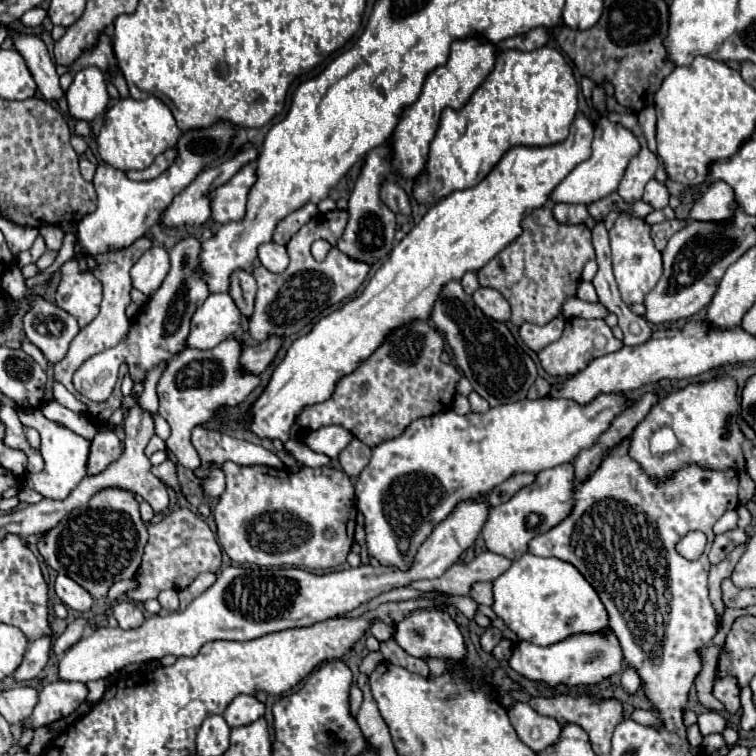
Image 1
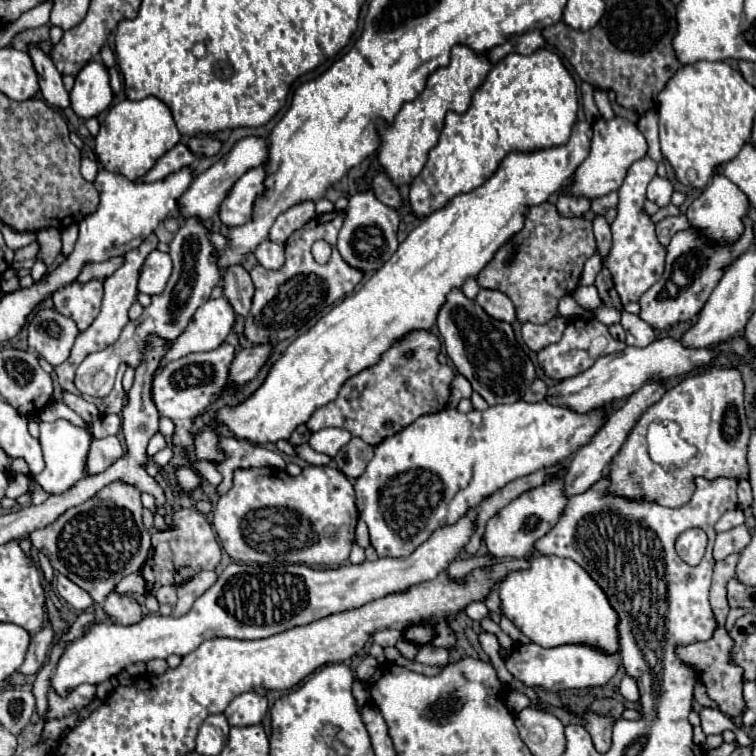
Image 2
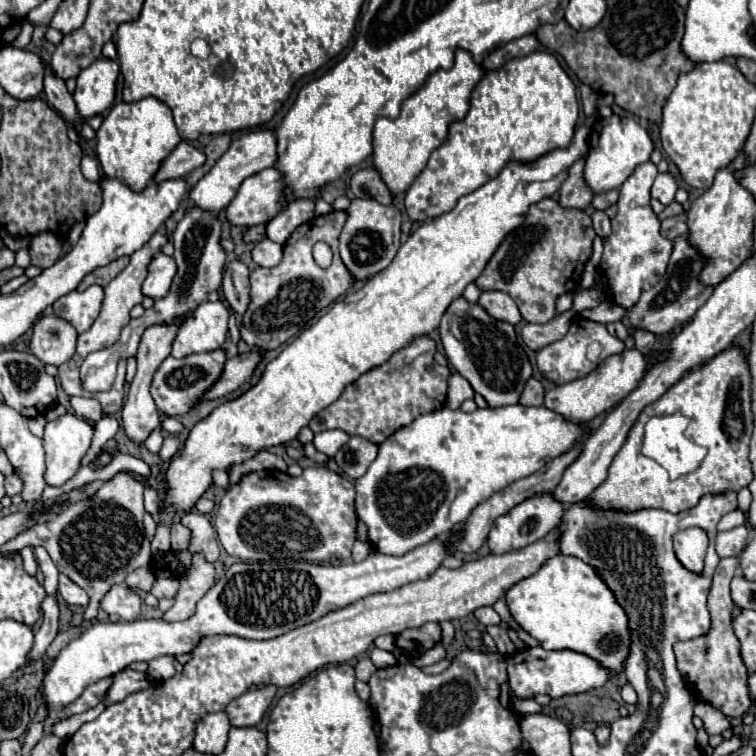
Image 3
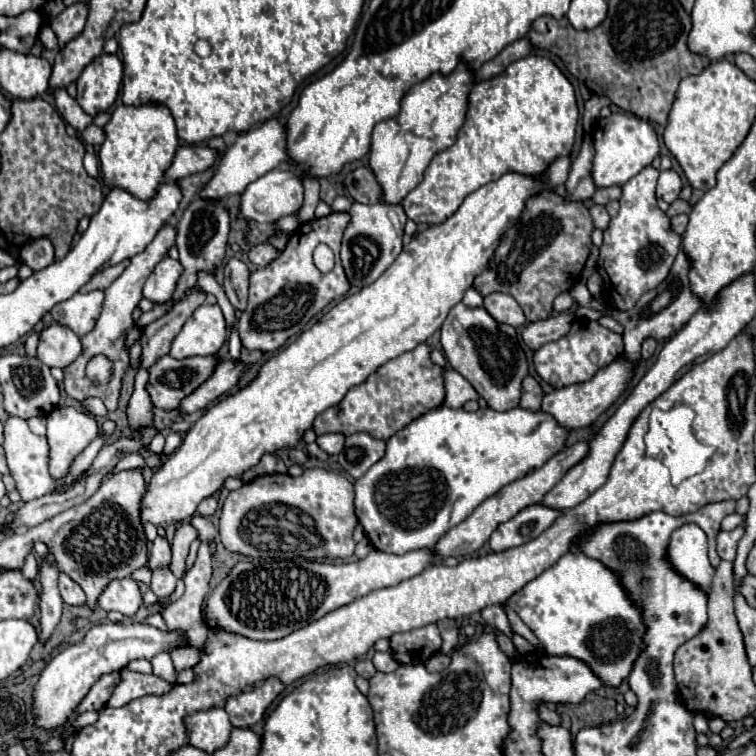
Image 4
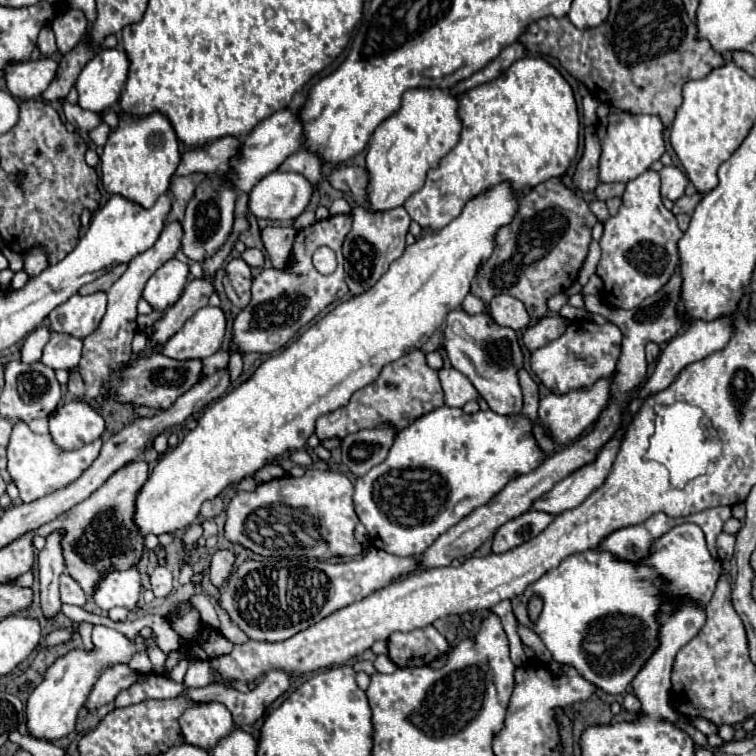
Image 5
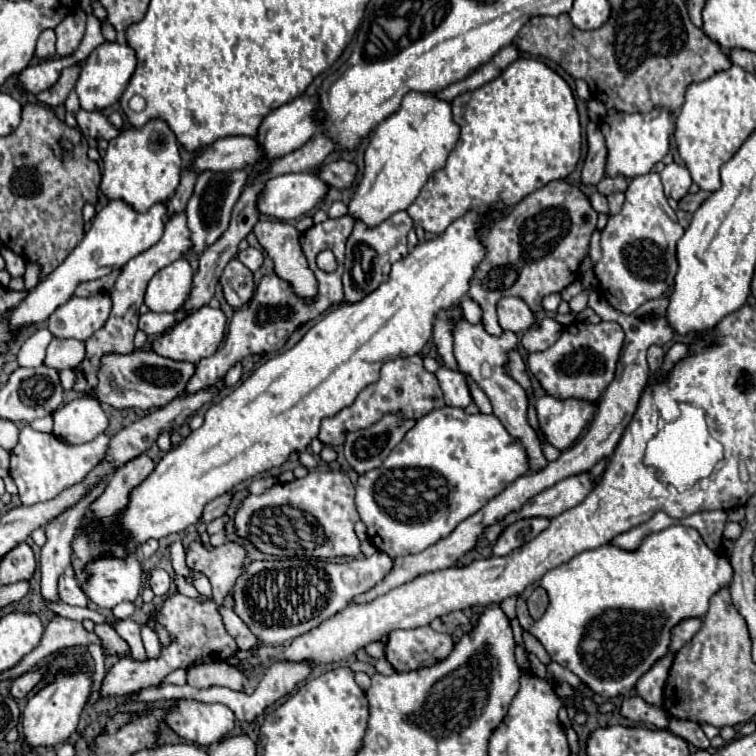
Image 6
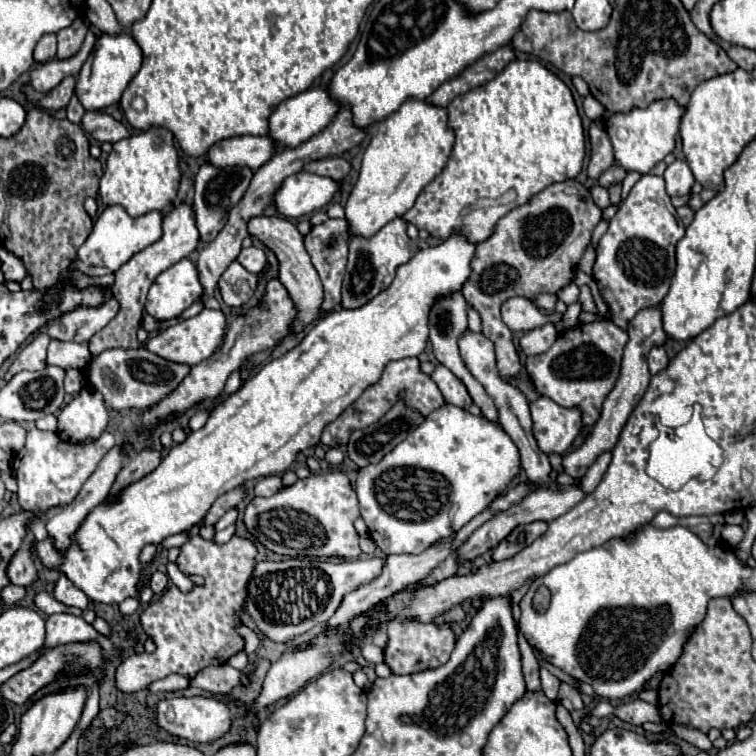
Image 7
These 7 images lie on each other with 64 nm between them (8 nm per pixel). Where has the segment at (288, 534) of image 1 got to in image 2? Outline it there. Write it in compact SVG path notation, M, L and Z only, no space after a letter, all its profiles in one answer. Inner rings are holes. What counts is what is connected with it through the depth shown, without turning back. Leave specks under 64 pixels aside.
M306 466L300 476L290 476L284 470L254 468L238 470L234 486L220 496L214 508L214 528L218 538L234 562L294 562L308 566L340 566L348 560L354 544L358 512L354 506L354 488L348 478L330 466Z

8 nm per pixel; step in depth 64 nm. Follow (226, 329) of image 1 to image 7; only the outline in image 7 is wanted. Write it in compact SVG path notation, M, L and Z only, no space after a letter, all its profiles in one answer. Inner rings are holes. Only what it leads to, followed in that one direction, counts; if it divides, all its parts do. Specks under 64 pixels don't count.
M204 308L198 316L182 320L182 322L170 326L166 330L160 330L156 336L152 336L146 342L146 348L150 352L154 352L156 356L164 358L164 360L170 360L170 362L176 362L176 364L194 366L194 364L200 364L202 360L206 360L210 354L214 354L214 350L222 344L224 330L226 330L224 314L220 310Z

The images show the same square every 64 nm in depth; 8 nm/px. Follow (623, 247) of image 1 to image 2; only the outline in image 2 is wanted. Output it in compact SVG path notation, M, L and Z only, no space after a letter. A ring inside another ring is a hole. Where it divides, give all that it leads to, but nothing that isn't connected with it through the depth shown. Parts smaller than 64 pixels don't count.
M642 158L634 162L628 170L624 184L620 186L620 202L618 202L618 216L612 222L612 248L604 258L604 266L612 274L614 288L626 306L628 302L638 302L638 298L654 284L664 272L666 260L666 246L658 242L656 224L644 210L646 202L646 188L650 180L656 176L656 162L652 158Z

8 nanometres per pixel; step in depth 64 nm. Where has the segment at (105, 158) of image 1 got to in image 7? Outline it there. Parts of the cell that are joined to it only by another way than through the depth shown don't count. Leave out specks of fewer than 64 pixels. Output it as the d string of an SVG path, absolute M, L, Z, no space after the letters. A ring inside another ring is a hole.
M150 128L138 136L130 136L114 144L100 180L100 198L104 206L118 204L130 216L144 216L152 210L166 210L166 206L176 200L180 176L182 174L172 132L164 128Z

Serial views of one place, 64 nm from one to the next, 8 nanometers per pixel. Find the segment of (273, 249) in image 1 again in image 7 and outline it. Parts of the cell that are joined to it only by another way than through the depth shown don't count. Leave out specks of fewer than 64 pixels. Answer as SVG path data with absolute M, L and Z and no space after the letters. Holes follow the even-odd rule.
M250 246L250 248L244 248L238 258L236 258L248 272L260 272L266 264L266 254L264 250L256 248L256 246Z

